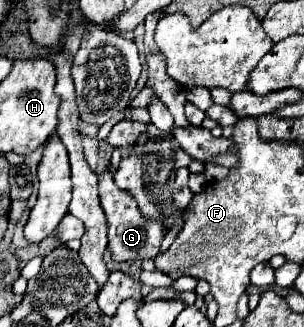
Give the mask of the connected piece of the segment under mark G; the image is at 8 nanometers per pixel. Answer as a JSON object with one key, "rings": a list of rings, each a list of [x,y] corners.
{"rings":[[[107,167],[103,173],[97,175],[99,177],[99,195],[101,195],[101,207],[107,215],[107,223],[109,223],[109,251],[113,255],[115,261],[143,261],[143,259],[155,259],[159,253],[159,245],[165,237],[165,221],[151,221],[145,219],[139,213],[139,207],[135,203],[135,199],[127,193],[121,191],[115,181],[113,181],[113,173]]]}

